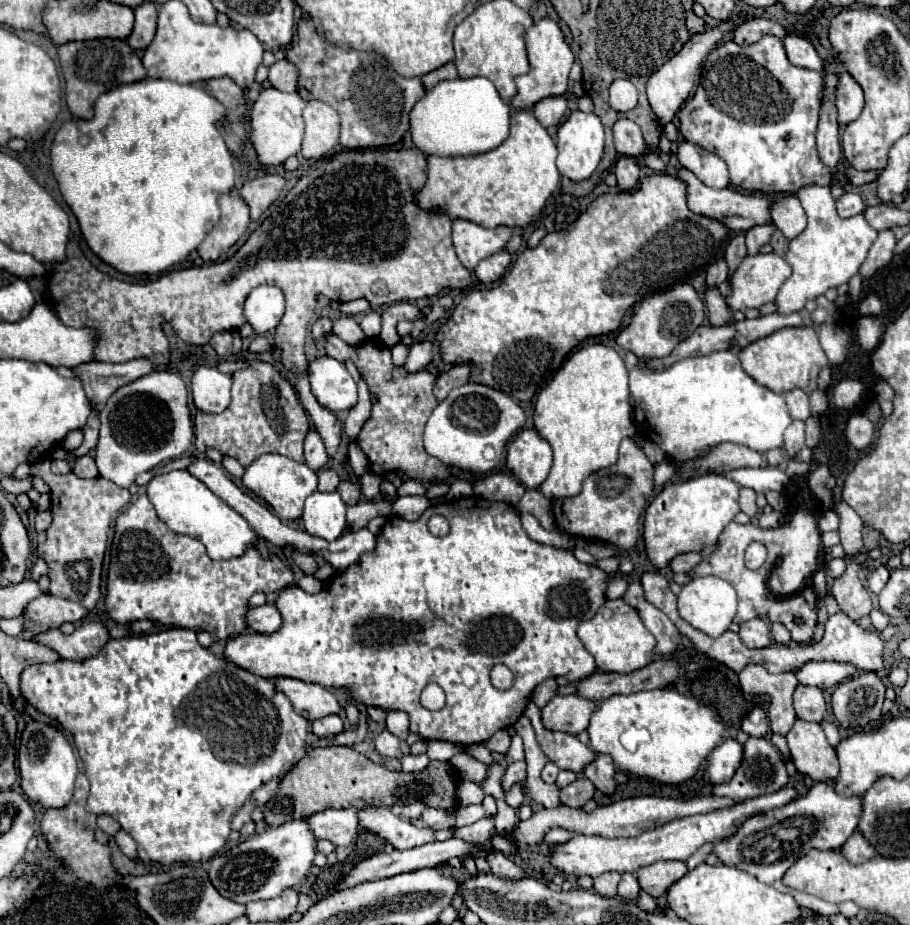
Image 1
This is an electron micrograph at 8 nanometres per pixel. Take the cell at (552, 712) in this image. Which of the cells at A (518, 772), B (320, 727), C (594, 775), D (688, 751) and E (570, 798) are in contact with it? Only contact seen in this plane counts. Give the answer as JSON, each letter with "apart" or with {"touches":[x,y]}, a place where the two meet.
{"A":"apart","B":"apart","C":"apart","D":{"touches":[590,716]},"E":"apart"}

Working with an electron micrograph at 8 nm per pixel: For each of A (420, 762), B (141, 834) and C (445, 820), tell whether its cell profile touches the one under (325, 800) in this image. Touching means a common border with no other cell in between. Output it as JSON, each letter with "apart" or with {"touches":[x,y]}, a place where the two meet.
{"A":{"touches":[415,771]},"B":{"touches":[293,765]},"C":{"touches":[440,808]}}

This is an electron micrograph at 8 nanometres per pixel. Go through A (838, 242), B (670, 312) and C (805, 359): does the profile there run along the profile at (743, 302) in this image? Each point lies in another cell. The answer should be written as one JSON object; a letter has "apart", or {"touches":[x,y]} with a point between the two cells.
{"A":{"touches":[785,279]},"B":"apart","C":"apart"}

